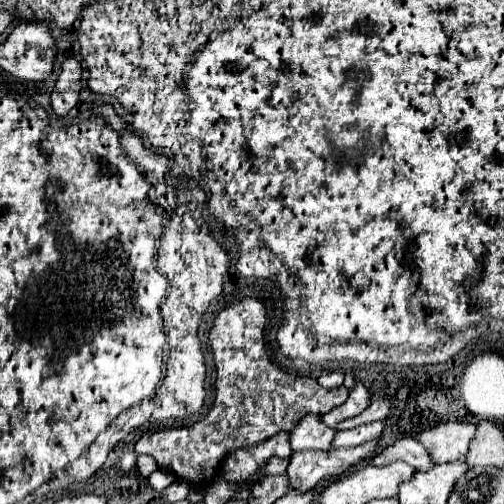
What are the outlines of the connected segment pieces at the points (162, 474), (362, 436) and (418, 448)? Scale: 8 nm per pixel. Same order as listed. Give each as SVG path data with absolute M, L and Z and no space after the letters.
M161 469L153 471L153 473L147 477L149 487L151 487L151 489L155 489L157 493L159 493L159 491L163 491L163 489L165 489L167 485L171 485L173 481L175 481L173 473L167 473L167 471L161 471Z
M385 419L373 421L373 423L359 425L359 427L349 429L349 431L339 431L335 435L333 447L355 447L355 445L361 445L361 443L365 443L369 439L377 439L382 434L385 421Z
M413 437L399 439L397 443L389 445L379 455L373 457L373 465L389 465L393 461L405 461L405 463L413 465L415 471L429 471L435 467L429 451Z

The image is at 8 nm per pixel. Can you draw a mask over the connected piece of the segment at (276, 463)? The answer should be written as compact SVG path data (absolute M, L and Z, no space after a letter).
M271 457L269 463L267 463L263 469L265 469L265 473L269 473L269 475L287 475L287 465L289 465L289 459Z

